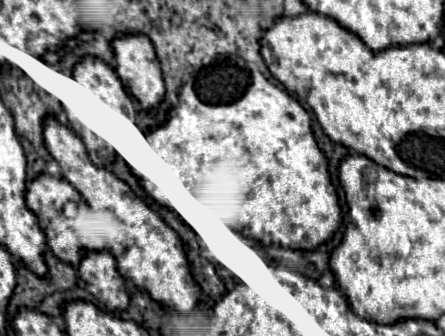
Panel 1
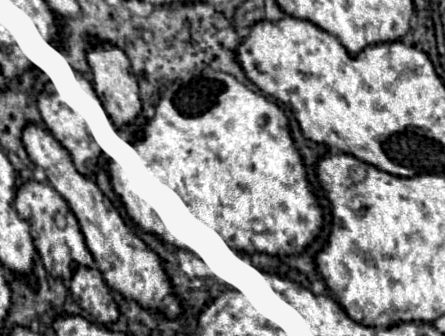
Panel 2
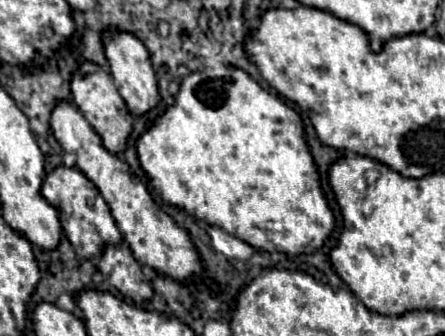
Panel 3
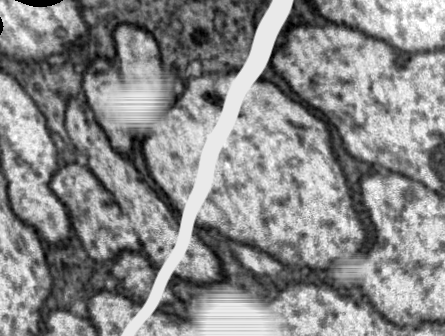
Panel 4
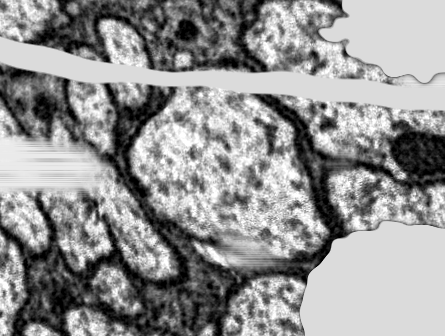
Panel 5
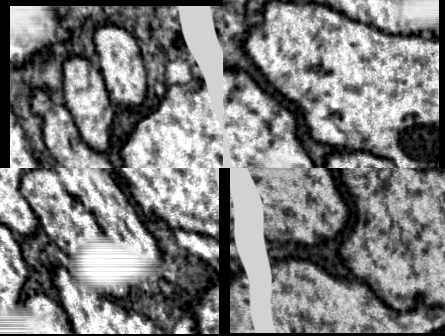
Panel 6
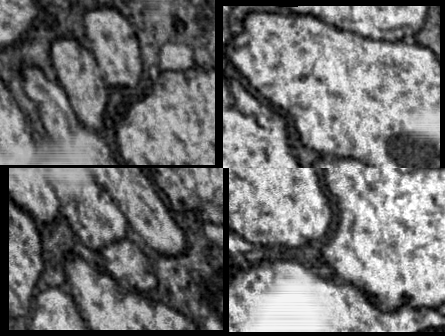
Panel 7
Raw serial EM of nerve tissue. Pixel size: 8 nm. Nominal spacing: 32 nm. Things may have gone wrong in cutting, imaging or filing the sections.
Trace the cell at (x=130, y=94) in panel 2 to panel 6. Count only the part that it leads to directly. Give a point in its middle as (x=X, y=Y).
(x=120, y=58)

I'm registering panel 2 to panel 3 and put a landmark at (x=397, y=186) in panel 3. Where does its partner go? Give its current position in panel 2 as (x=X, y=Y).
(x=388, y=185)

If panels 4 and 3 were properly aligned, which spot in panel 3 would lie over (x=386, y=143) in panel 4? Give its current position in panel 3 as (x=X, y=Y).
(x=356, y=128)

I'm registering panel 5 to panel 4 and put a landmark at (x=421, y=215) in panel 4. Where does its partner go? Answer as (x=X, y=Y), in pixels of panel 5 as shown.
(x=390, y=206)

